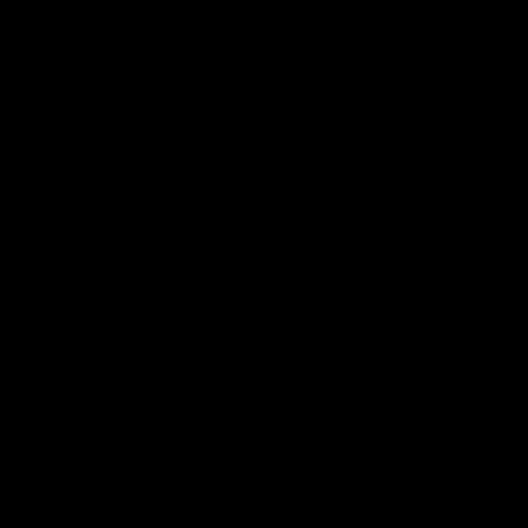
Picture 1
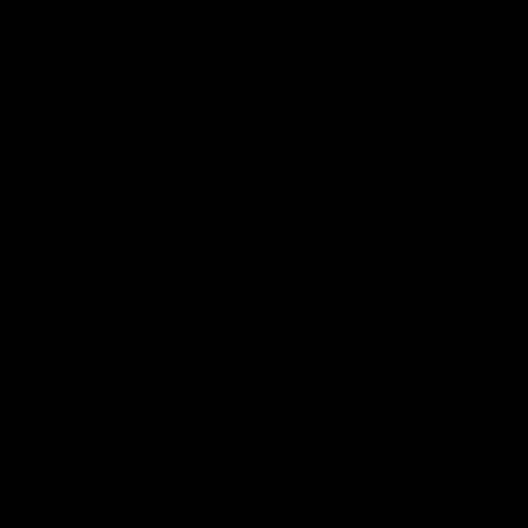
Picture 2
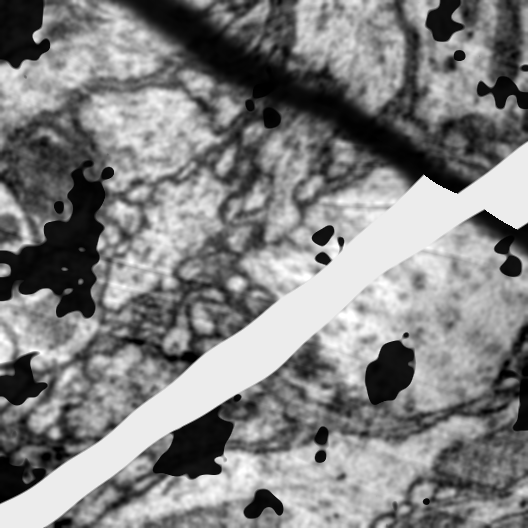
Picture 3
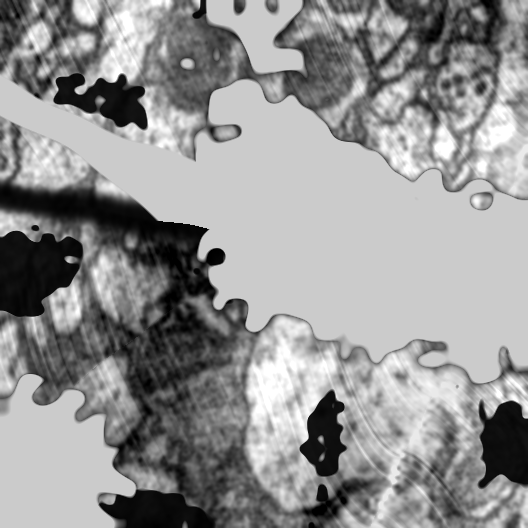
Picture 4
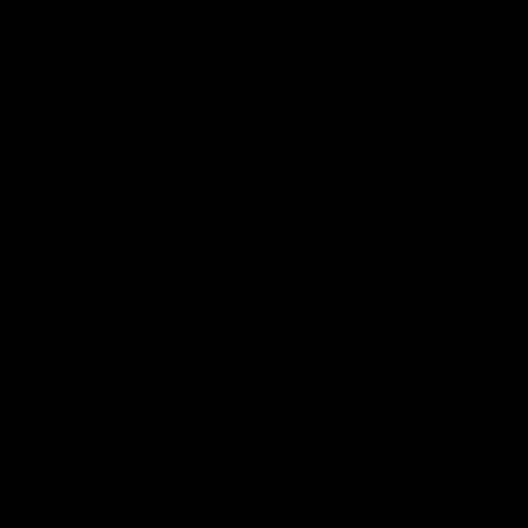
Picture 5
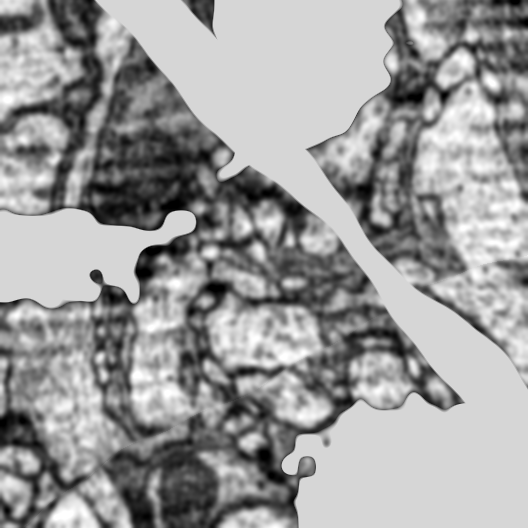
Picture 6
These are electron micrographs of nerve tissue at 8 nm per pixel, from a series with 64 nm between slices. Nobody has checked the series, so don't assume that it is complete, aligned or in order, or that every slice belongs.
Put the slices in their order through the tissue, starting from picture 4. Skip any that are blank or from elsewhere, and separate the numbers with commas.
4, 3, 6

